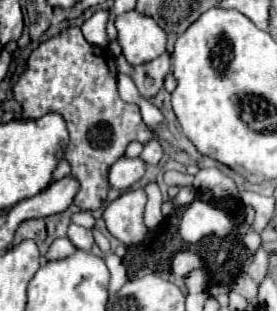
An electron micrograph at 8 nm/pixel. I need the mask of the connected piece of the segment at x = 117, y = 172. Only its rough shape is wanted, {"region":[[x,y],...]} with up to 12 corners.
{"region":[[122,156],[108,182],[128,190],[146,172],[142,158]]}

